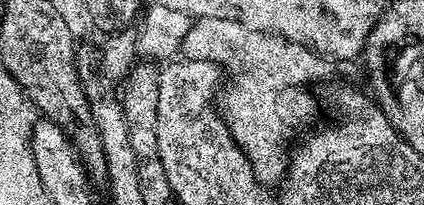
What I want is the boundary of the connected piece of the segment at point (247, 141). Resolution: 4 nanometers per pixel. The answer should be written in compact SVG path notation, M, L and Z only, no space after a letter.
M199 18L191 21L190 31L188 36L184 36L181 48L181 53L186 58L216 62L222 68L226 68L230 63L228 81L220 90L220 113L222 119L226 121L226 127L230 129L230 135L252 164L255 179L263 184L276 184L276 176L280 176L280 172L286 172L288 165L286 142L293 143L294 133L301 126L308 125L314 118L314 98L298 85L324 77L328 65L325 57L315 54L301 41L285 42L282 38L285 37L261 30L250 30L235 18Z

